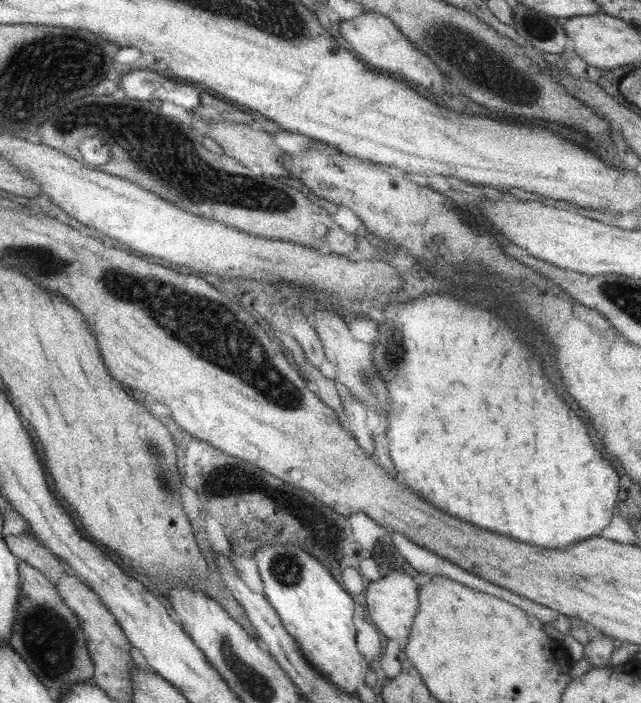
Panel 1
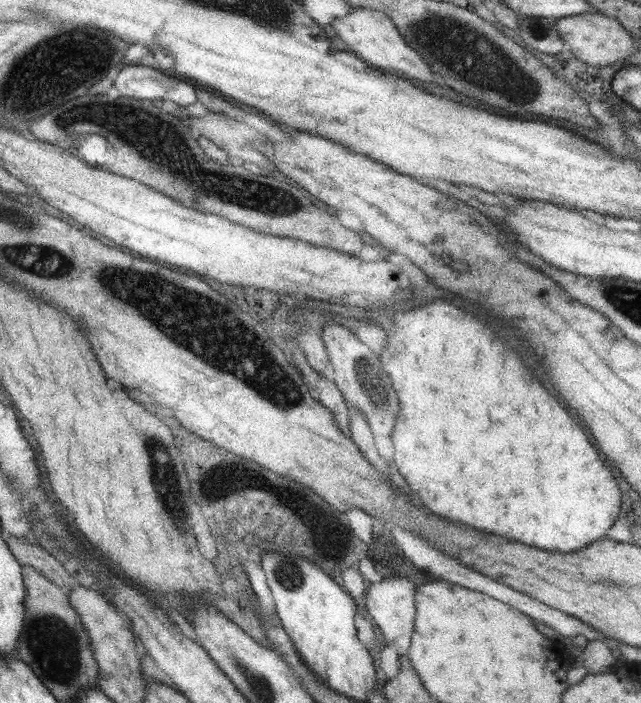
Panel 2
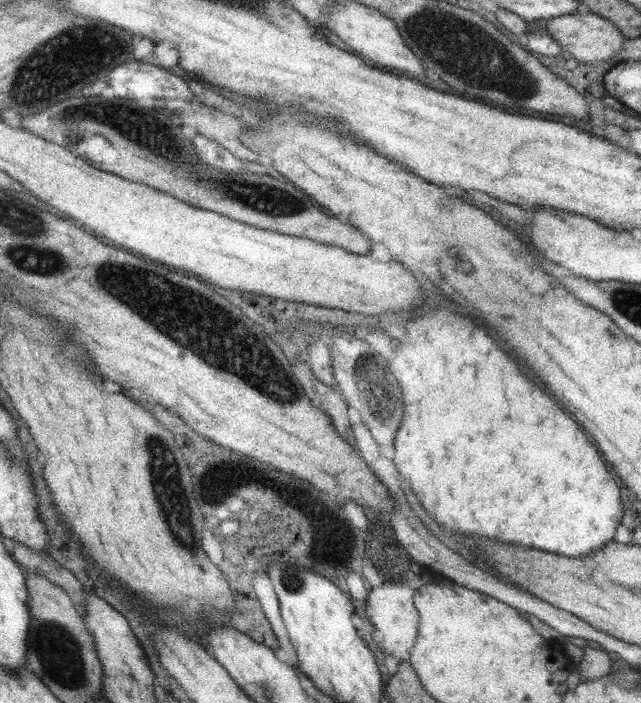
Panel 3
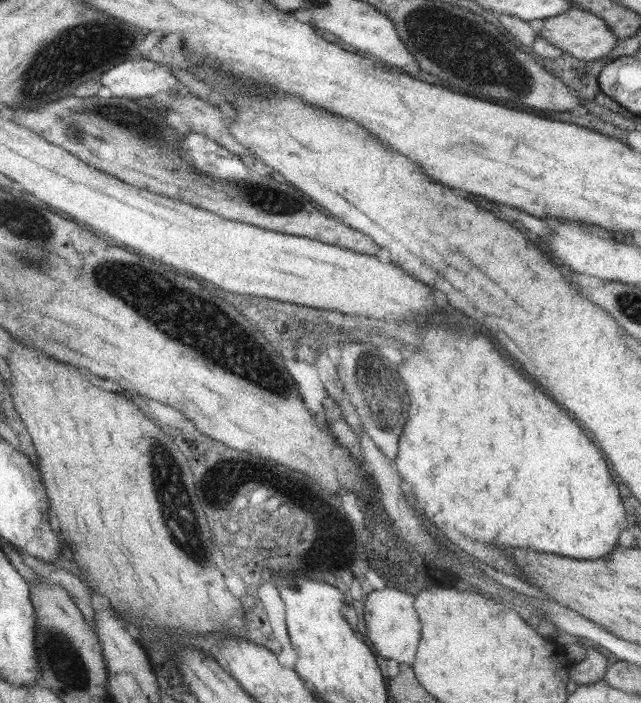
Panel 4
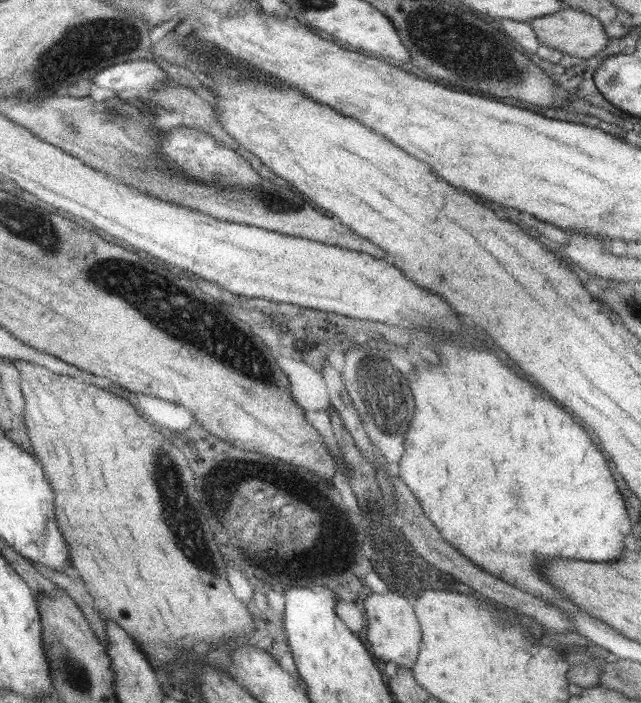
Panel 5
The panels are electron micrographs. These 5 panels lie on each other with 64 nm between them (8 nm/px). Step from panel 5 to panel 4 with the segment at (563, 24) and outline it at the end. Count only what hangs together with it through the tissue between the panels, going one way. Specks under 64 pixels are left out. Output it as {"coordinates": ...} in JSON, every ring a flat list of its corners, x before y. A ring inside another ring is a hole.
{"coordinates":[[574,6,569,9,558,14,558,16,544,19,539,36,543,36,556,48,561,48,564,53,571,54,574,58,580,60,596,60,607,55,617,45,617,36,612,34,602,18]]}

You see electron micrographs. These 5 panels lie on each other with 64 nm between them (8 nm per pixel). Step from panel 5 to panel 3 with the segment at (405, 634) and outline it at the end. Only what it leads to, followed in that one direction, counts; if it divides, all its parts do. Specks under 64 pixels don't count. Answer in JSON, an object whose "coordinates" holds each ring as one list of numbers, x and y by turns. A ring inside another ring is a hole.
{"coordinates":[[384,582,367,594,366,614,374,625,378,646,384,654,391,654,400,662,410,661,419,631,420,619,414,604,414,593,415,590,408,584]]}

